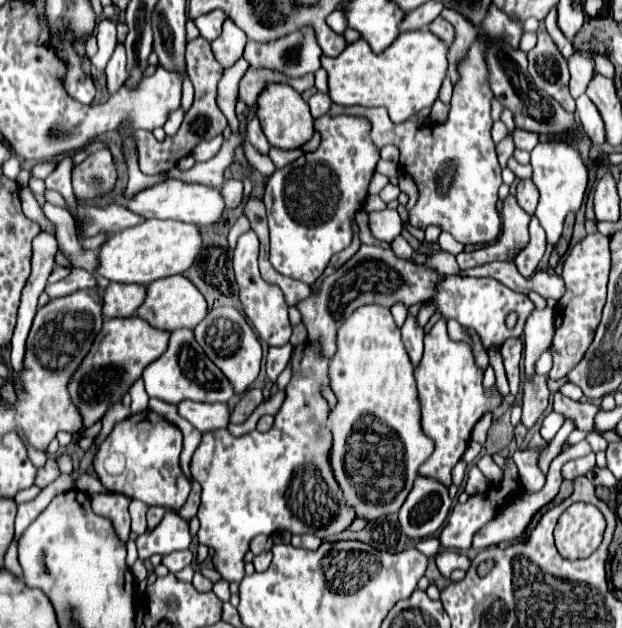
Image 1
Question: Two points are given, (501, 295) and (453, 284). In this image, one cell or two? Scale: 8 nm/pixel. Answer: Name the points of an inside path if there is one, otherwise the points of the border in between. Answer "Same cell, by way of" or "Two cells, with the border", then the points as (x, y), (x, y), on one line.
Same cell, by way of (489, 297)

